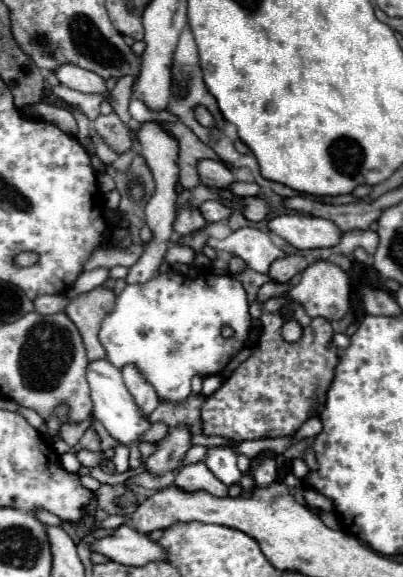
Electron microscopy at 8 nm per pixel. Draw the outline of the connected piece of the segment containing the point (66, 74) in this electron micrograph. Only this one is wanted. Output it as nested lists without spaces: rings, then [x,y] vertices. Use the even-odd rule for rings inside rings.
[[[61,66],[61,70],[55,70],[55,76],[61,84],[83,92],[83,94],[101,94],[107,96],[107,102],[113,104],[113,98],[105,86],[105,80],[89,70],[81,70],[79,66]]]

